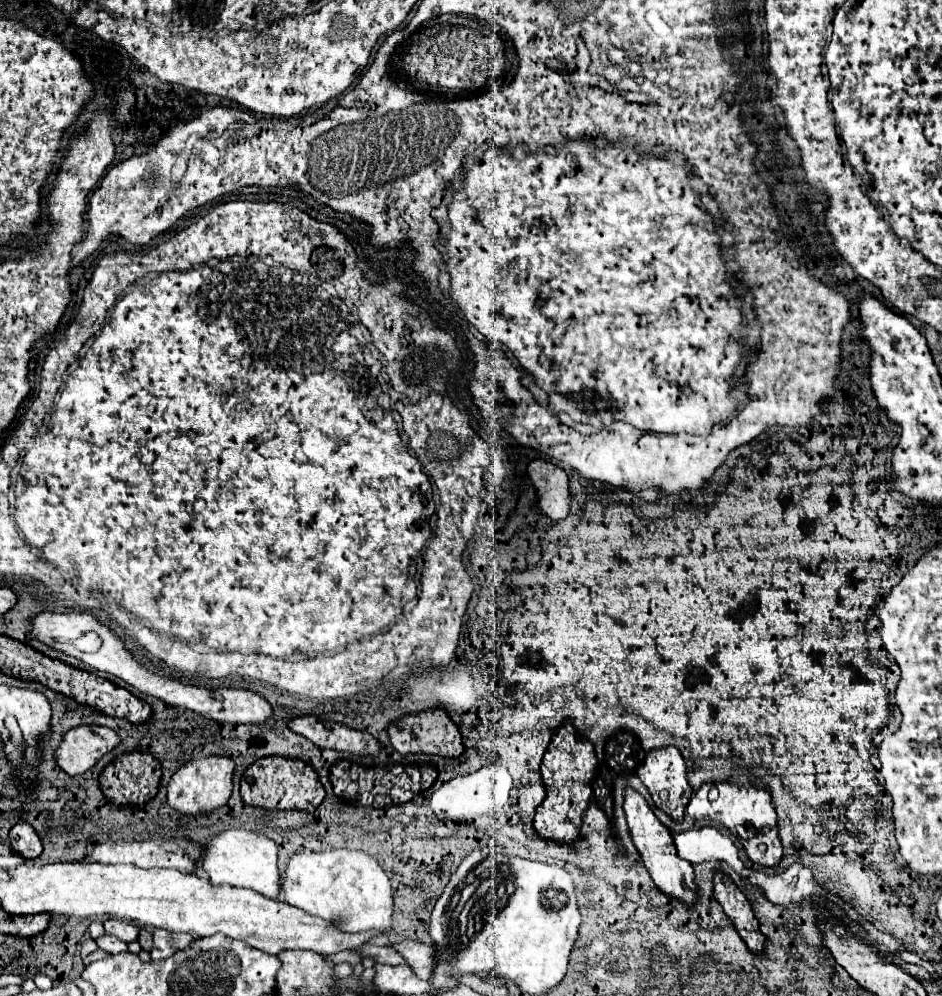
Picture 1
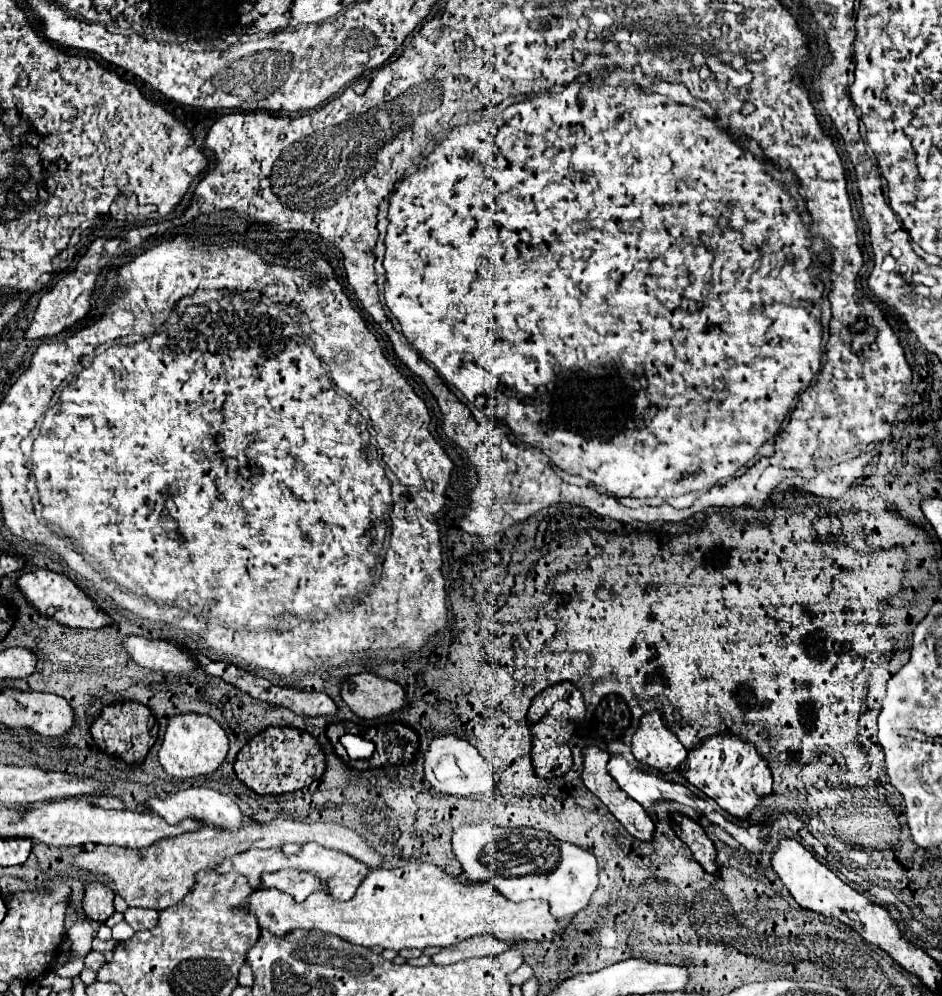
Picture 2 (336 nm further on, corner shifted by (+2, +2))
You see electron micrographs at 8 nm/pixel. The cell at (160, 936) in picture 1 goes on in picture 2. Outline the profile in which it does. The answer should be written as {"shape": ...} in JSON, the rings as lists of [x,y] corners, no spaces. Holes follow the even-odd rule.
{"shape":[[[128,908],[124,912],[124,920],[134,928],[134,930],[150,930],[158,924],[158,912],[148,910],[148,908]]]}

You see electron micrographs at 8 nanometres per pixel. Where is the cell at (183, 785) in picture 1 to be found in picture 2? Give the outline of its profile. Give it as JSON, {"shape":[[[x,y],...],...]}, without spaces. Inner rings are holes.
{"shape":[[[188,712],[172,716],[172,720],[168,720],[164,740],[158,750],[158,758],[162,768],[170,776],[192,778],[198,774],[212,774],[224,762],[226,752],[228,752],[228,736],[220,728],[220,724],[216,724],[216,720],[212,720],[210,716]]]}

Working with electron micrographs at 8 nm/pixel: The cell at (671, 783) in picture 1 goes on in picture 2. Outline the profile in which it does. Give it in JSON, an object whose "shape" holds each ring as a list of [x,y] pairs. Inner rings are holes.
{"shape":[[[652,710],[640,720],[640,726],[632,736],[632,754],[638,762],[668,774],[684,762],[688,752],[664,724],[662,712]]]}

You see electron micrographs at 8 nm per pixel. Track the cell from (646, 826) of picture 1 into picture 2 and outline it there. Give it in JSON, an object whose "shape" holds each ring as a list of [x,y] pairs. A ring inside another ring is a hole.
{"shape":[[[586,746],[586,748],[582,748],[582,756],[584,756],[584,770],[582,770],[582,782],[584,782],[584,786],[586,786],[594,796],[598,796],[598,798],[604,802],[604,806],[616,816],[616,820],[618,820],[634,838],[644,840],[644,842],[652,840],[654,822],[650,820],[648,812],[646,812],[634,798],[630,798],[628,794],[624,794],[624,792],[620,790],[620,786],[616,784],[616,780],[612,780],[612,776],[610,776],[608,770],[606,770],[606,764],[608,764],[608,760],[610,760],[610,754],[604,752],[604,750],[600,750],[598,746]]]}

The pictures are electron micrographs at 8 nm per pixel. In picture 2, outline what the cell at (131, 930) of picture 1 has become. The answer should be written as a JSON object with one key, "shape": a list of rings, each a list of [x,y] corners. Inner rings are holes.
{"shape":[[[86,882],[84,884],[82,908],[90,920],[106,922],[114,914],[112,900],[114,900],[114,892],[106,884],[102,884],[102,882]]]}

